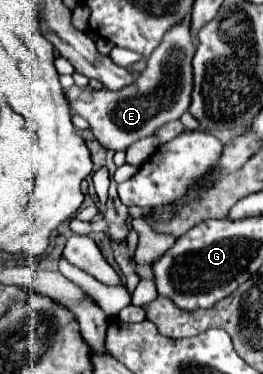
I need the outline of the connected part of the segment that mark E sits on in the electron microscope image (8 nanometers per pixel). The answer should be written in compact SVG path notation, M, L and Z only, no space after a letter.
M190 17L168 29L162 43L146 59L146 69L140 73L134 85L120 89L118 93L110 89L92 89L72 85L66 91L66 99L74 115L84 117L90 123L94 137L112 151L126 151L134 141L152 135L158 127L168 121L180 119L190 107L192 83L192 57L196 53L196 37L190 29Z

